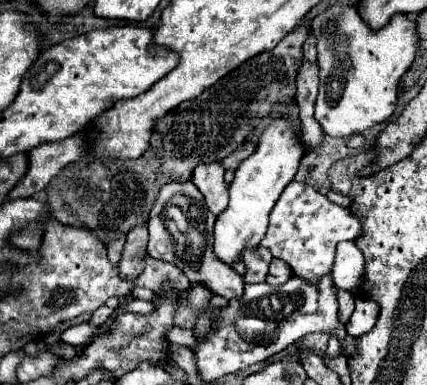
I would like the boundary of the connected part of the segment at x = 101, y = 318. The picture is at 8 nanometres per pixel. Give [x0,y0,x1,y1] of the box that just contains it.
[89,305,113,327]

